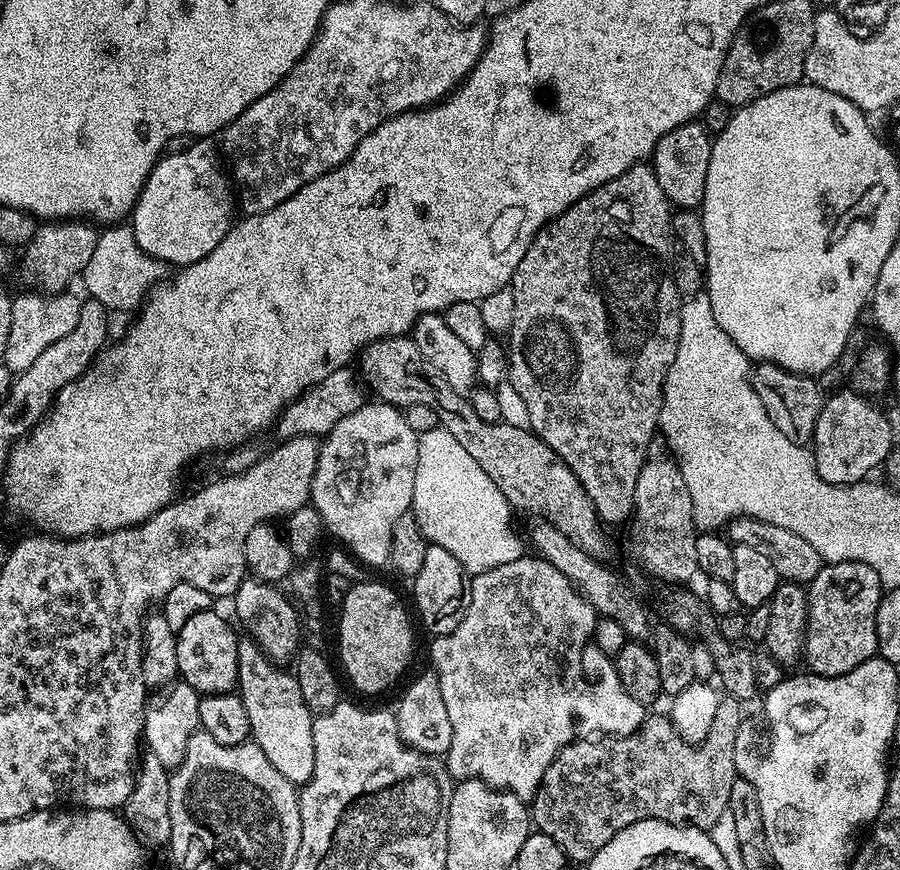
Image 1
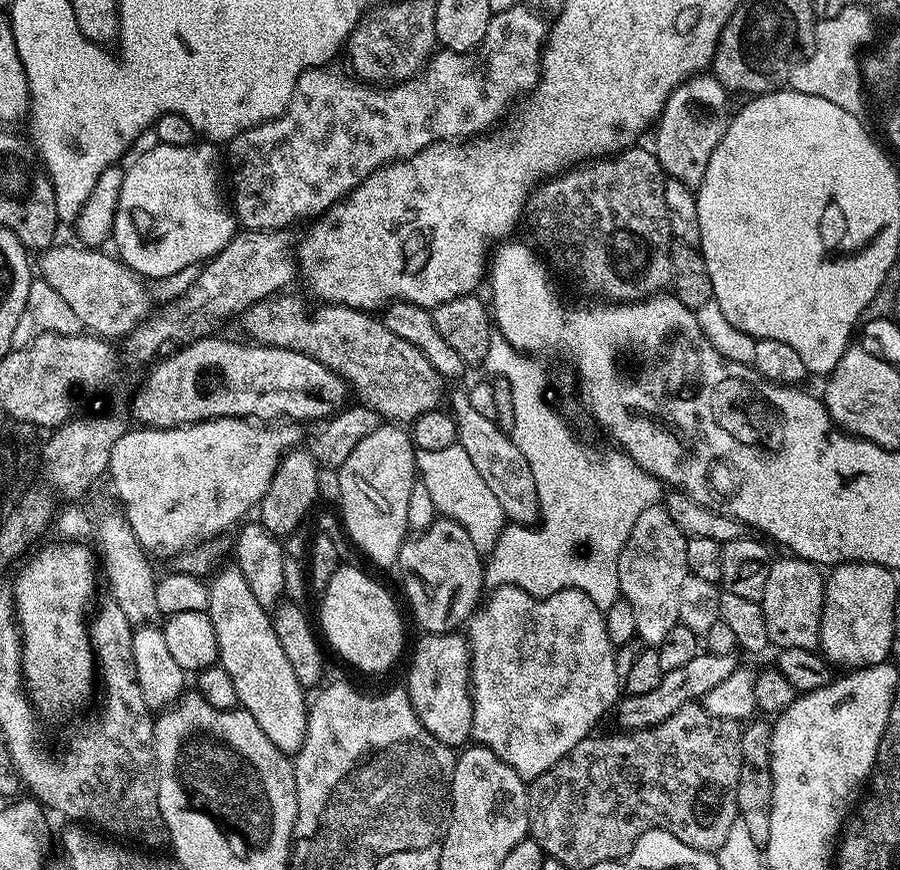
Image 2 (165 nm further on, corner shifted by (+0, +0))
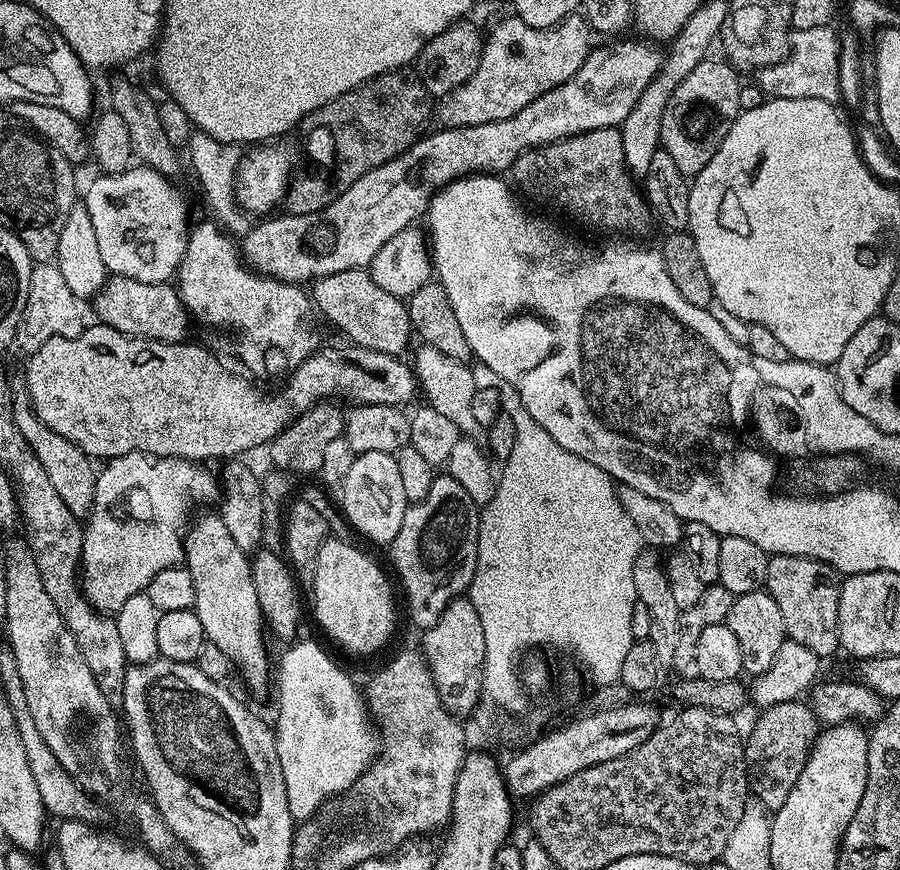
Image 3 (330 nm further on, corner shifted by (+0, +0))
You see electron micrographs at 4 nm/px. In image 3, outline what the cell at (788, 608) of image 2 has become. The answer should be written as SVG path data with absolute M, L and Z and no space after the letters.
M769 555L766 566L766 591L778 602L784 635L799 642L821 658L841 651L838 634L838 598L842 580L836 569L826 562L805 556Z

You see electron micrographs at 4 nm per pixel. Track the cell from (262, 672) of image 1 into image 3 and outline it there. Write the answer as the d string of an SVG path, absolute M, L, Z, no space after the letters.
M218 514L212 516L200 516L191 521L190 527L187 529L184 538L184 559L183 563L188 569L190 578L194 578L194 594L196 595L195 611L198 614L198 622L202 622L202 630L204 631L204 639L207 643L218 646L218 650L222 650L222 654L226 654L229 661L238 671L244 675L244 680L252 688L260 688L268 680L268 648L264 645L264 634L266 636L266 628L262 623L262 613L258 606L258 594L254 594L254 578L252 577L252 561L249 553L242 550L242 546L238 546L238 542L234 542L234 537L231 536L230 530L226 530L226 522L222 522L222 518Z

